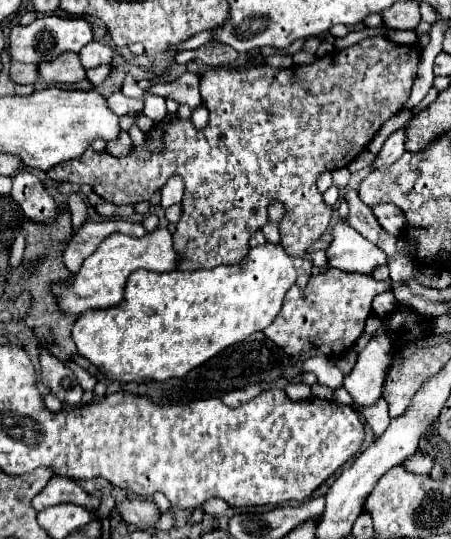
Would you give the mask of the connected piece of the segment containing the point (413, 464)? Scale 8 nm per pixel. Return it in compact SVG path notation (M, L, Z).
M416 452L414 456L410 456L410 460L404 460L404 466L416 474L430 474L432 470L432 454L422 454L422 452Z

